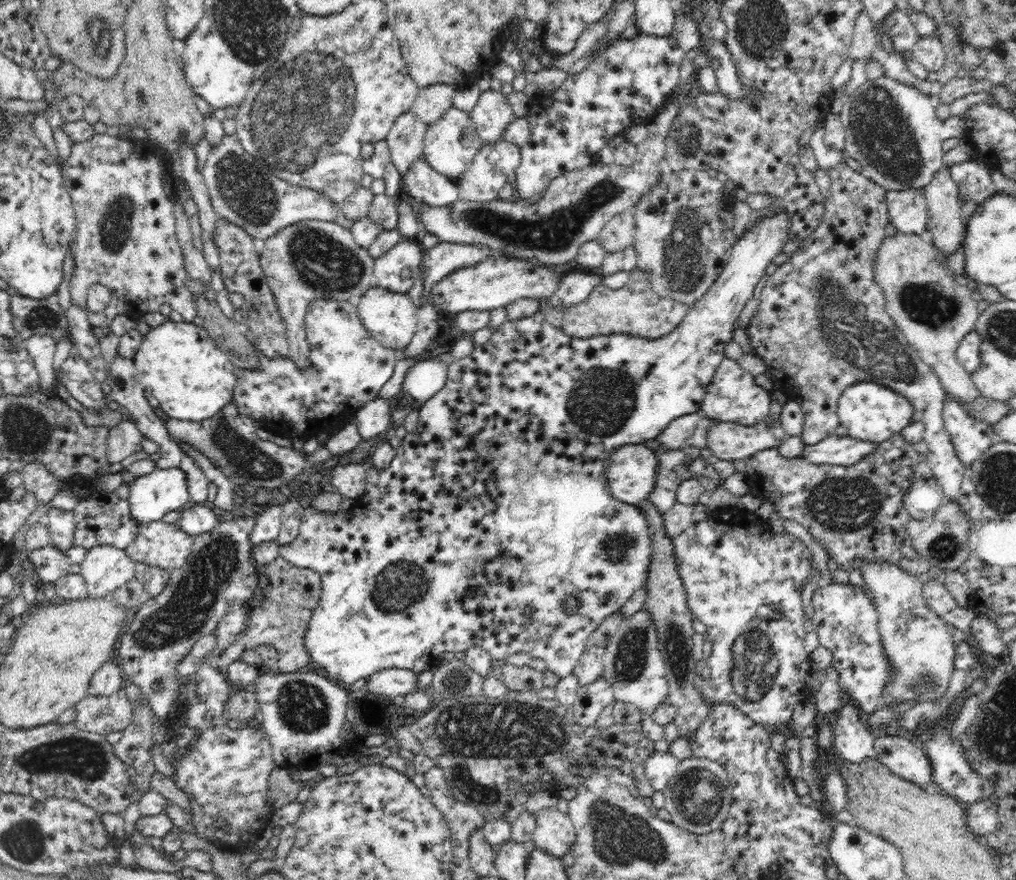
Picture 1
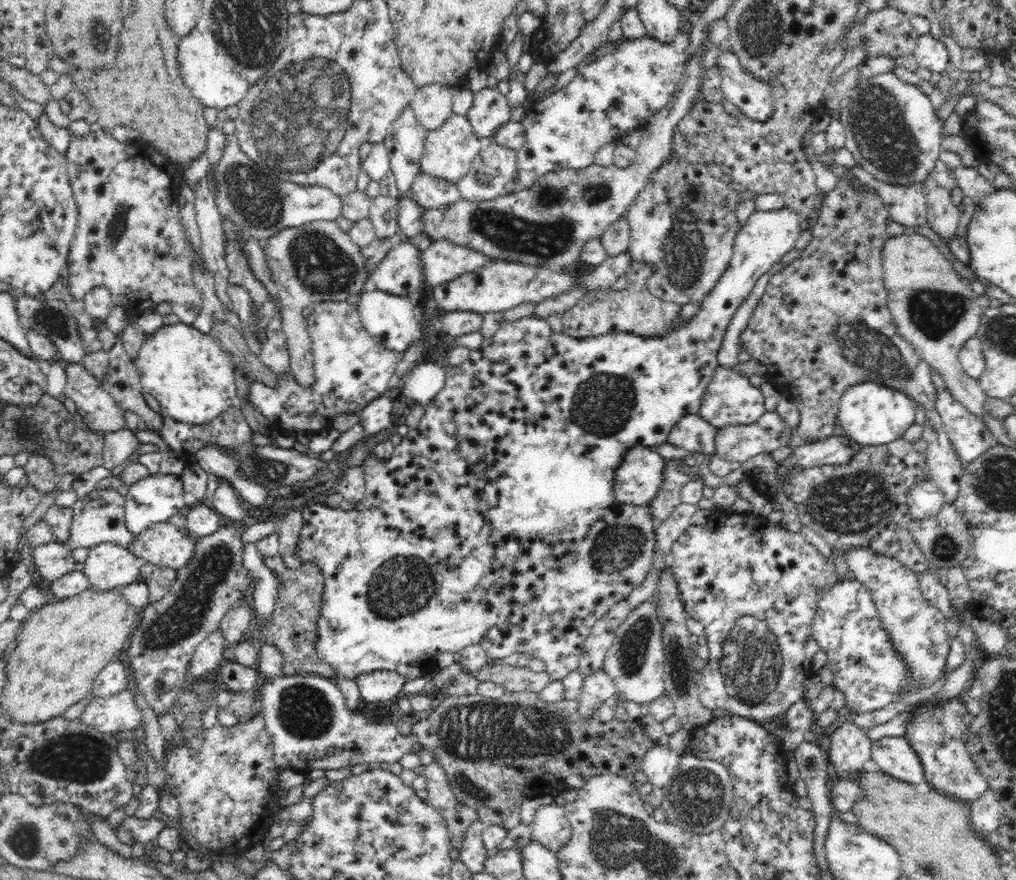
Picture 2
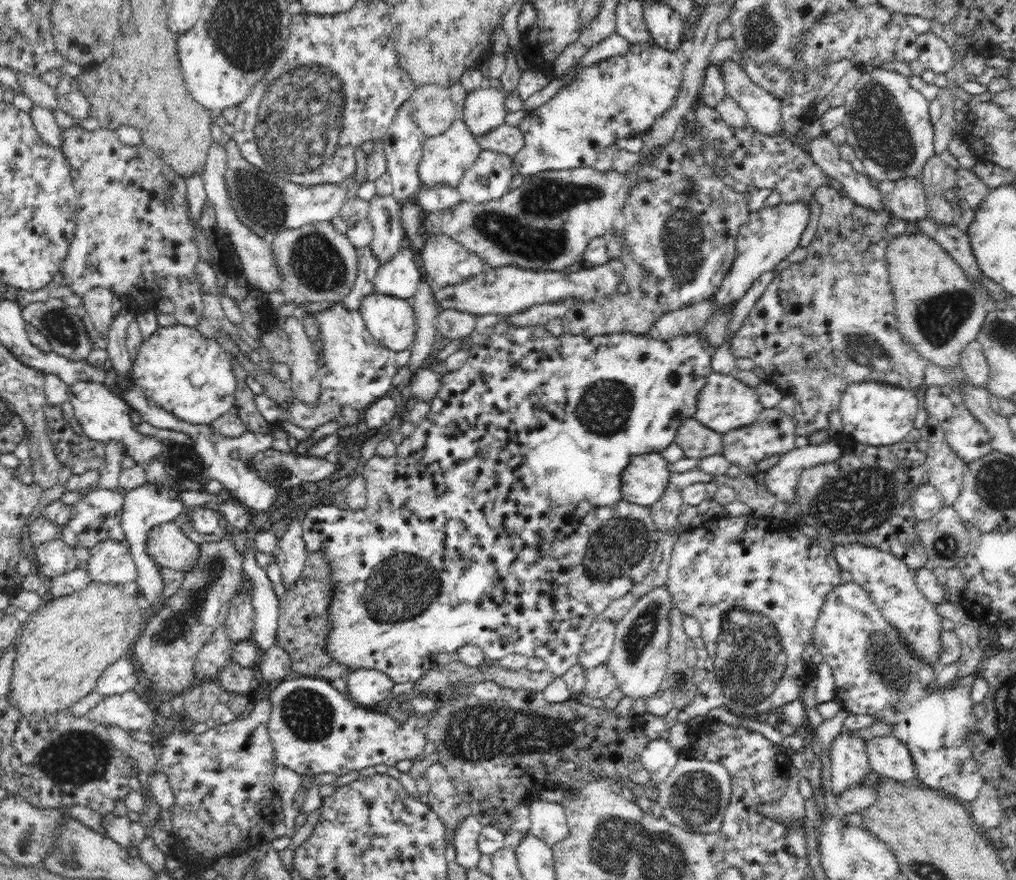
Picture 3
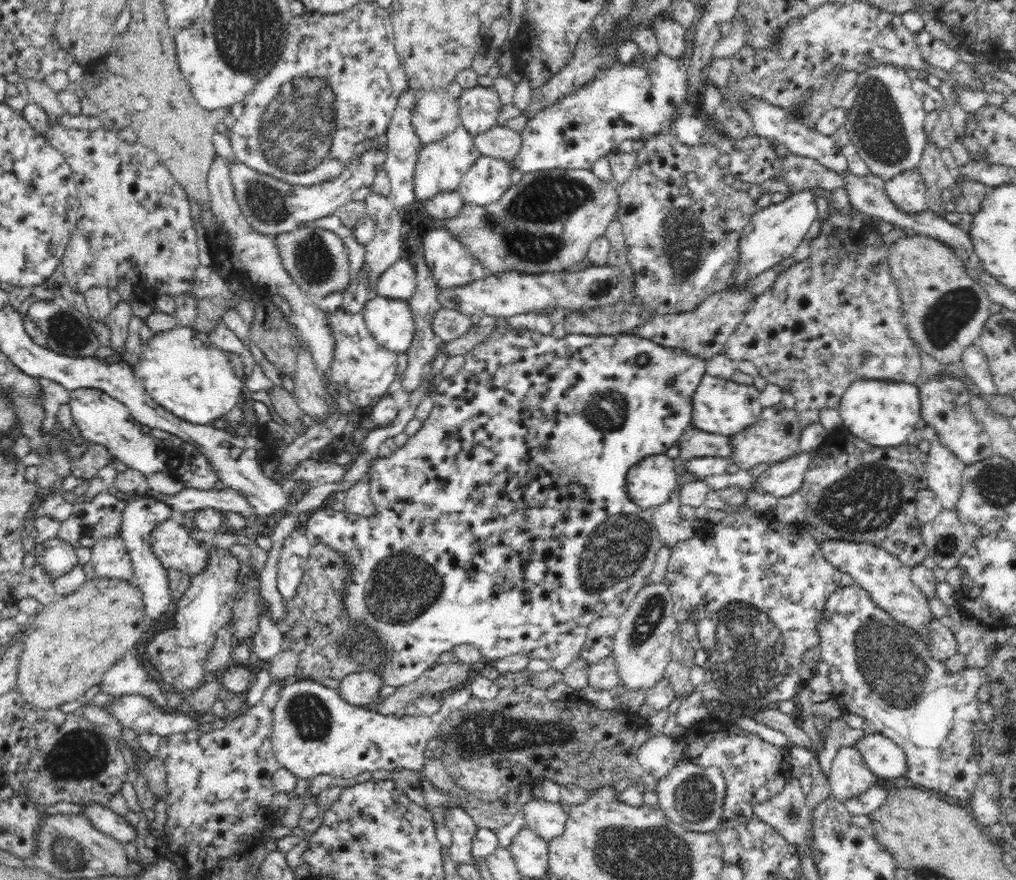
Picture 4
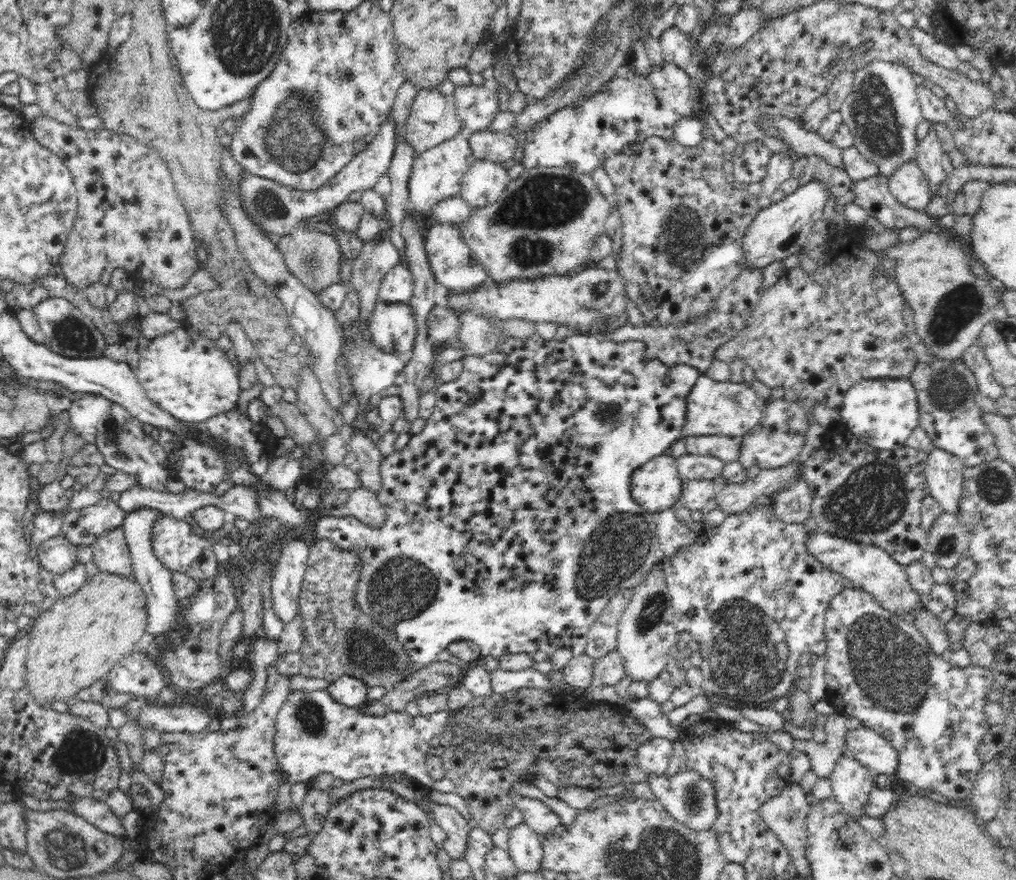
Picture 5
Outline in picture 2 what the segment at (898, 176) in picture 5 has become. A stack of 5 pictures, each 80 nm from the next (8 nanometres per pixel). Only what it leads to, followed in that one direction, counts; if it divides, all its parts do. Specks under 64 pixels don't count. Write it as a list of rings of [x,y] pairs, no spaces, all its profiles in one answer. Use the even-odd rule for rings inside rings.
[[[861,166],[852,169],[866,188],[874,189],[878,193],[894,222],[914,227],[927,220],[927,198],[922,182],[892,185],[874,178]]]

